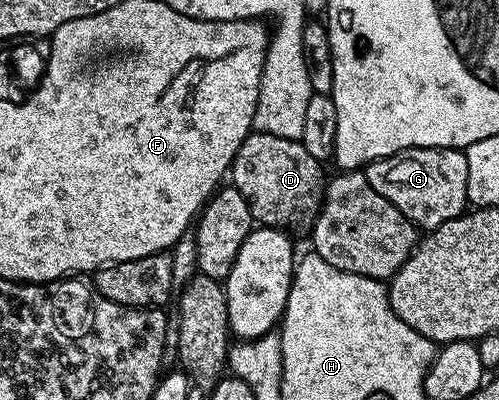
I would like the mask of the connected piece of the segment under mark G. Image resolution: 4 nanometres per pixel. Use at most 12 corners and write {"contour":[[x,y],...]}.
{"contour":[[462,149],[402,150],[365,168],[424,231],[468,209]]}

